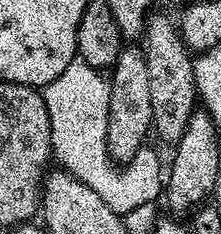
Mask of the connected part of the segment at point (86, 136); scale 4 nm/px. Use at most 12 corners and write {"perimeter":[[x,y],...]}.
{"perimeter":[[76,60],[41,93],[51,153],[120,216],[155,202],[148,148],[107,152],[110,81]]}

